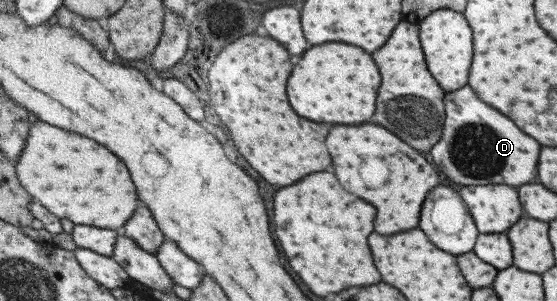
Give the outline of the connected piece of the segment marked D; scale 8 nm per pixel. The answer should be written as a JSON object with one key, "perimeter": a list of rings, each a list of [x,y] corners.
{"perimeter":[[[469,86],[447,92],[442,103],[445,106],[443,132],[440,130],[440,138],[429,156],[449,180],[459,182],[461,186],[484,185],[487,182],[521,186],[535,178],[539,144],[523,134],[509,118],[479,102]]]}

